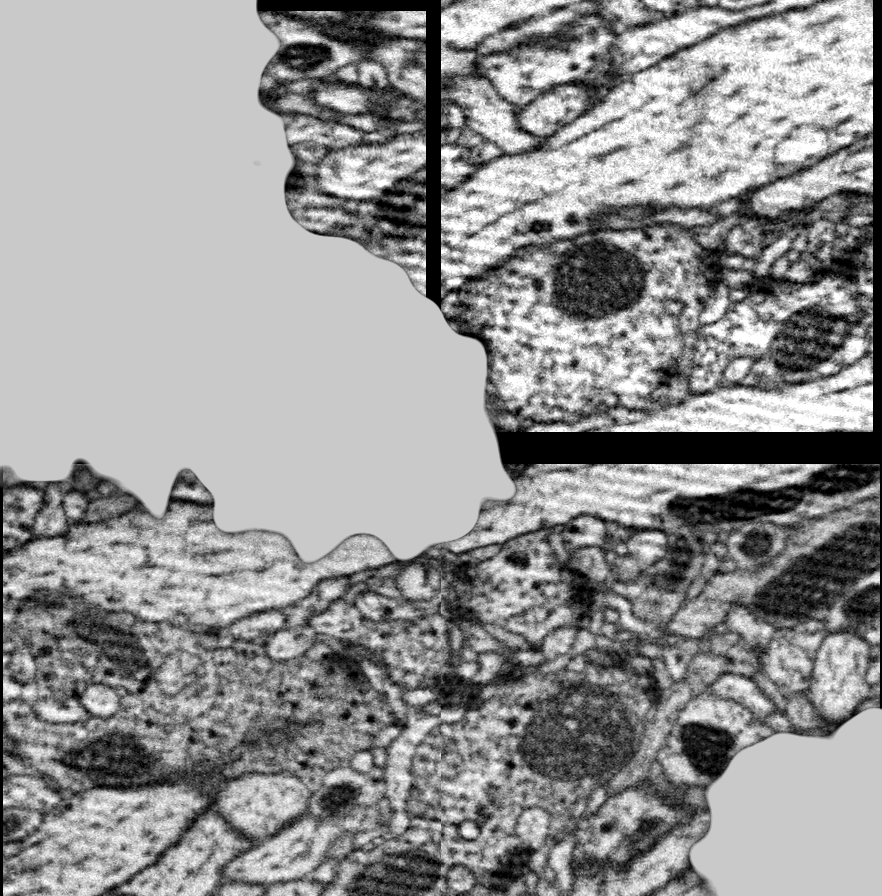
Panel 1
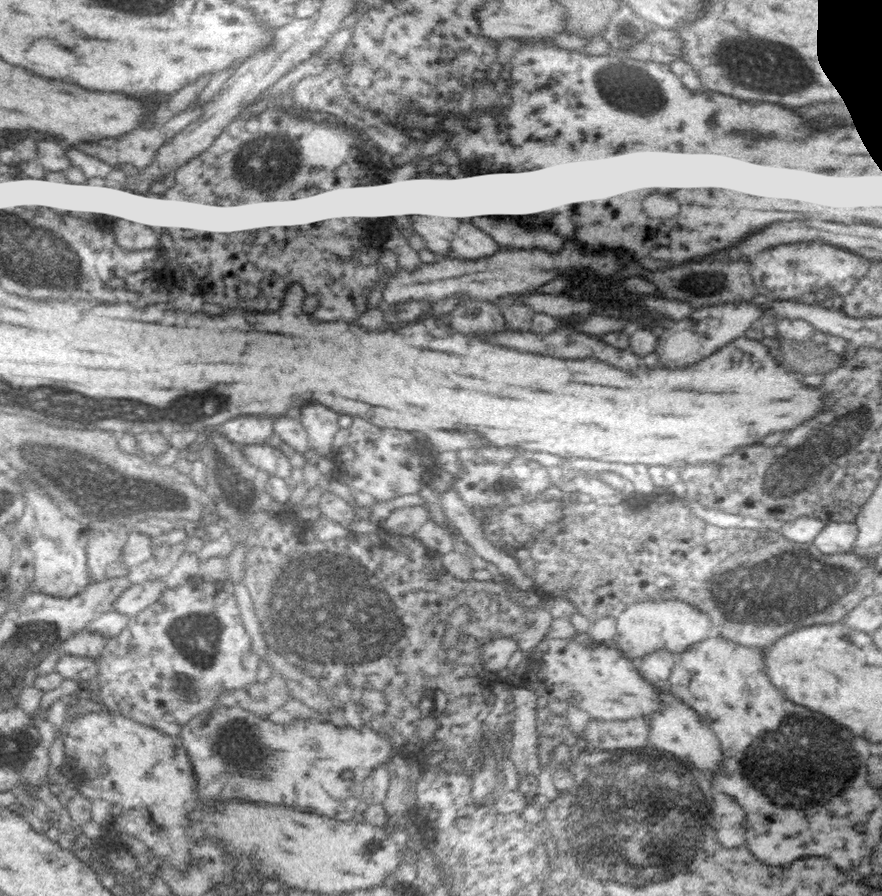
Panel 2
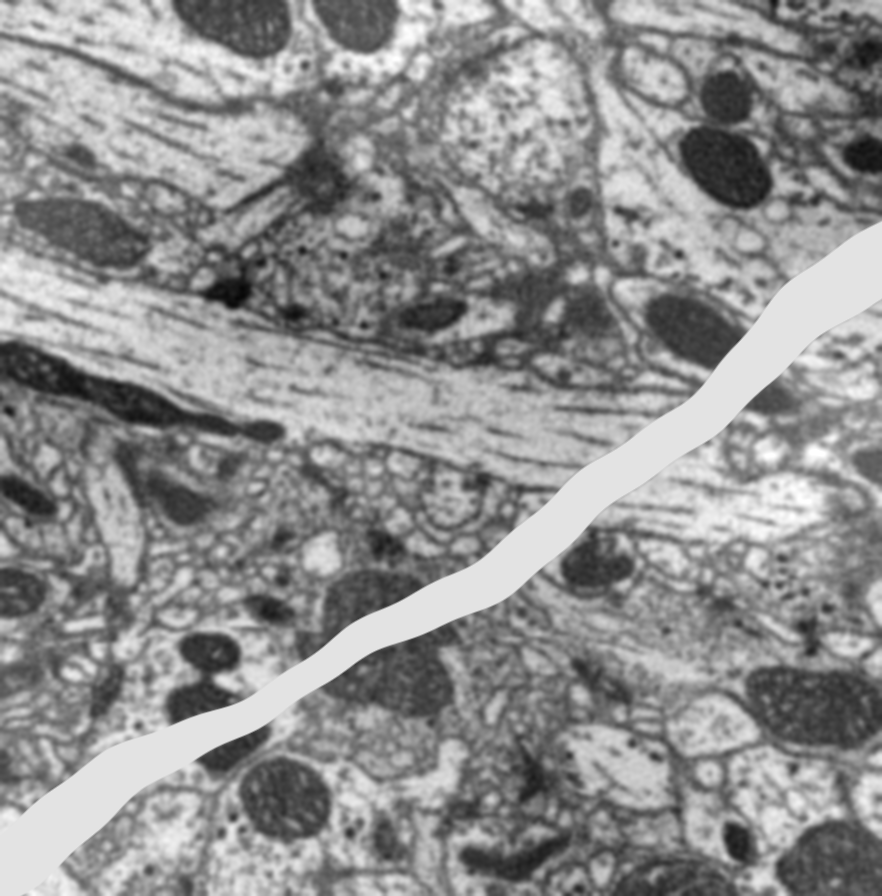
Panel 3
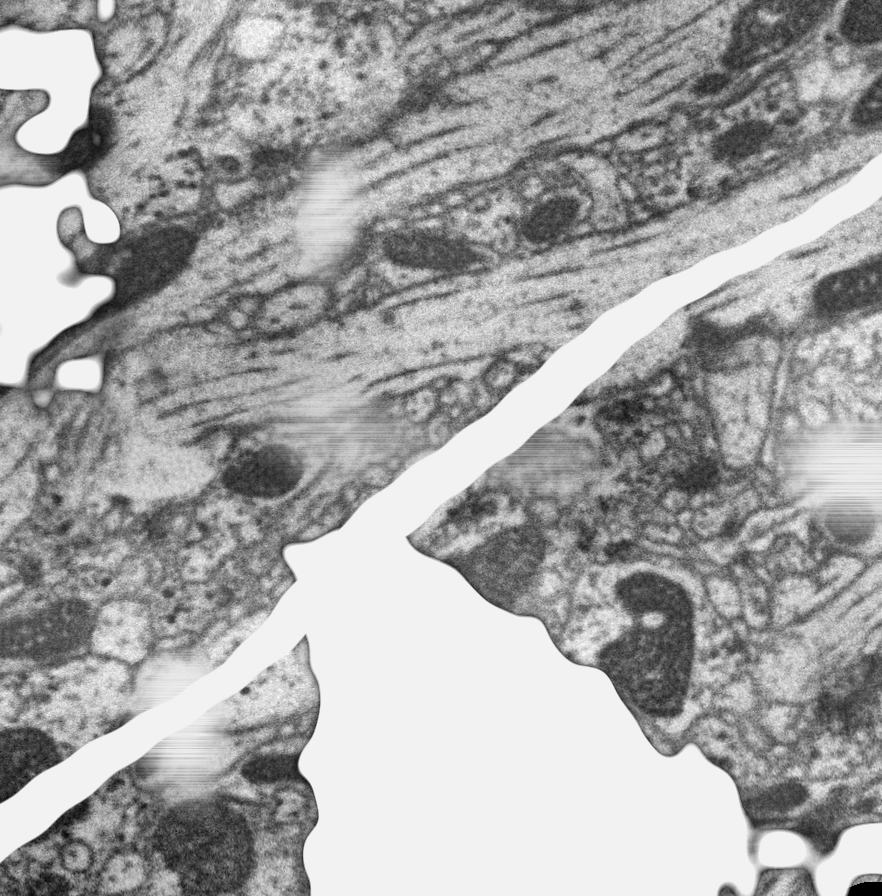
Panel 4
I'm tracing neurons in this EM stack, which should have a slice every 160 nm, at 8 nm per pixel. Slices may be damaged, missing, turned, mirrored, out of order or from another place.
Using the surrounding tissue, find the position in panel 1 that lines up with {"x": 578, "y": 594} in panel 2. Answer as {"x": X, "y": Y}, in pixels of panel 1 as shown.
{"x": 337, "y": 741}

